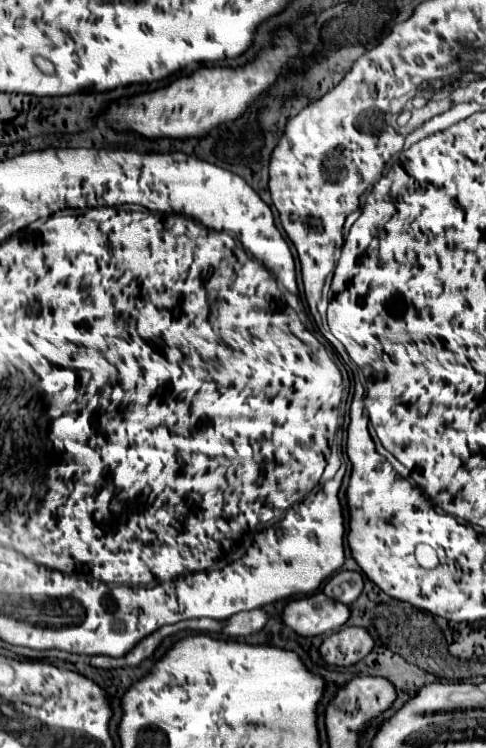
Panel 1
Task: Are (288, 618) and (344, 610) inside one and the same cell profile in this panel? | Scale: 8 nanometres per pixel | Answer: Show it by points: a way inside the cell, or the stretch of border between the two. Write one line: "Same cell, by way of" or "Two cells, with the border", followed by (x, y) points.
Same cell, by way of (303, 625), (319, 629)

